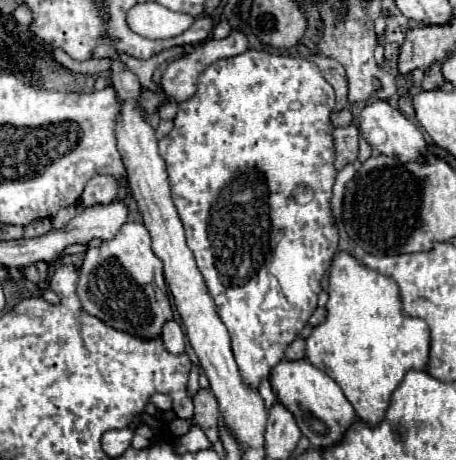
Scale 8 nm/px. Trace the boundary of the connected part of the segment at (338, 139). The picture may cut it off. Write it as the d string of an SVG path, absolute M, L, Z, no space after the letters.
M354 124L348 128L336 128L332 132L332 138L336 150L334 168L342 170L348 162L354 162L358 158L358 128Z

